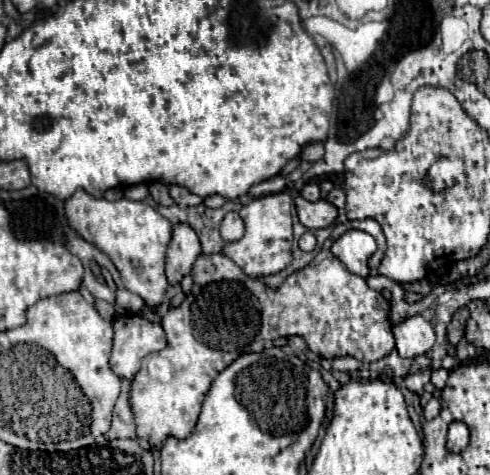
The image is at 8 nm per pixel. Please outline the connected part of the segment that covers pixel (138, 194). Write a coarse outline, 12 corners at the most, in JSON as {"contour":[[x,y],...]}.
{"contour":[[147,185],[125,189],[125,197],[143,201],[149,195]]}

